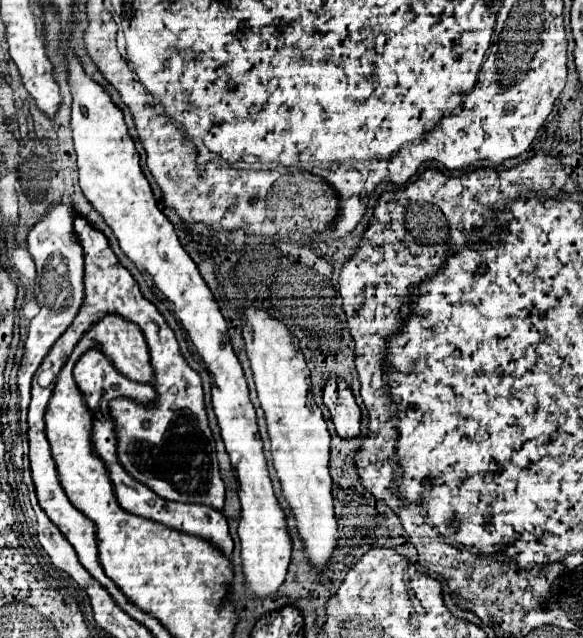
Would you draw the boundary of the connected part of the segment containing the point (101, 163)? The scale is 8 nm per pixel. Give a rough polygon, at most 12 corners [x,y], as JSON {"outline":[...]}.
{"outline":[[70,63],[80,189],[214,379],[246,587],[292,537],[226,321],[158,209],[122,111]]}

